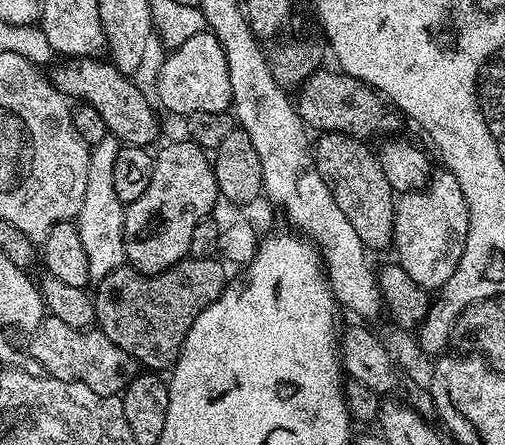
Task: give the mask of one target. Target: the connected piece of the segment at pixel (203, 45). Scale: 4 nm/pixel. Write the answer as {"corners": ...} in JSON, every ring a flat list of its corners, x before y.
{"corners":[[210,31,200,33,199,35,191,35,191,39,187,39,187,43,180,45,178,49,172,50,168,54,169,58,161,65,161,70,157,73,157,97,156,100,159,102,161,100,161,105,165,109,170,109,173,113,181,113,180,115,188,115,194,113,195,111,219,111,220,113,226,112,232,106,232,91,231,91,231,80,228,74,228,63,227,55,225,54,224,48,220,45,219,39,216,38,215,34]]}

